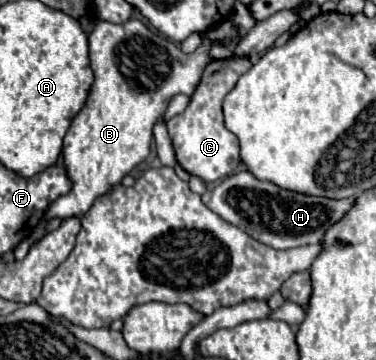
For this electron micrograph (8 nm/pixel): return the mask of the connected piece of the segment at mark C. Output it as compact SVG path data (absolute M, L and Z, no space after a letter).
M223 58L223 60L213 60L205 66L205 72L201 76L201 82L191 96L189 106L185 112L173 116L167 120L167 130L173 140L173 150L177 156L177 162L181 164L183 170L187 170L193 176L199 176L203 182L217 182L231 174L241 158L239 158L239 142L233 132L229 132L223 124L223 112L221 104L225 94L237 84L239 76L245 74L251 68L249 58Z

